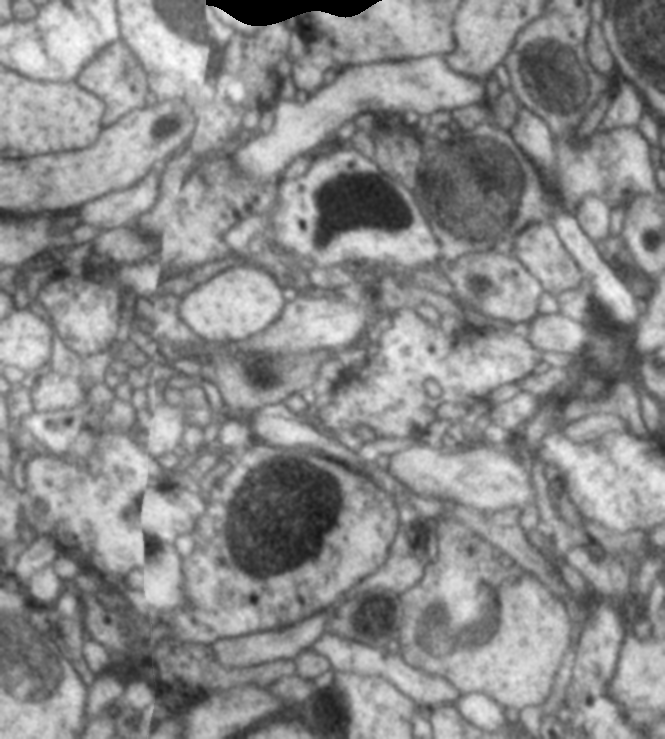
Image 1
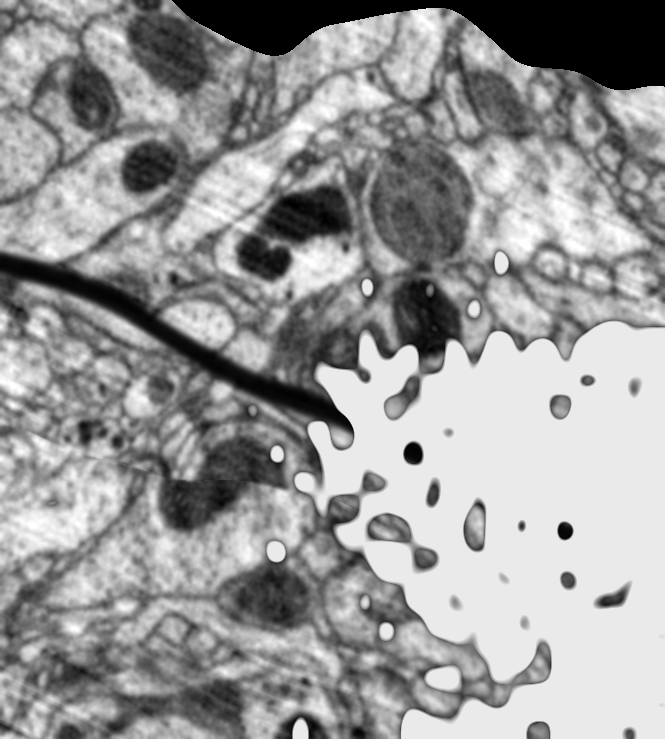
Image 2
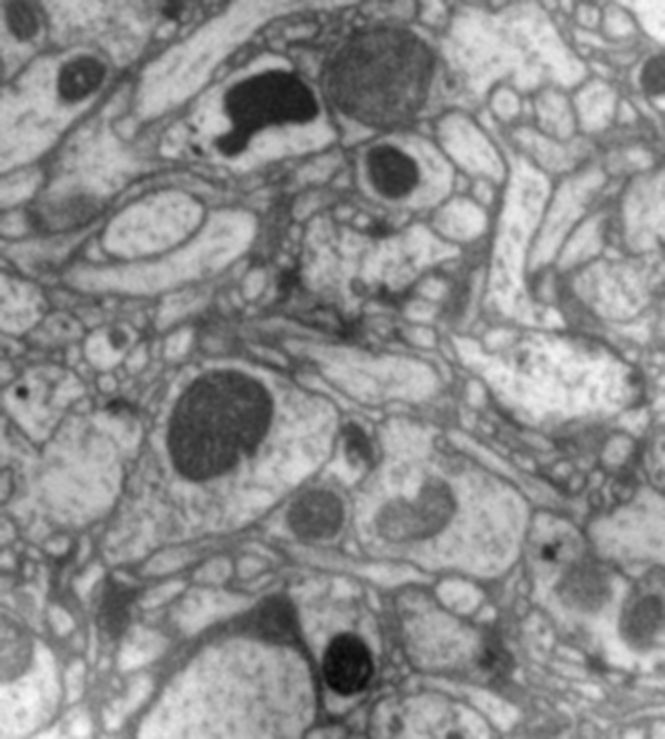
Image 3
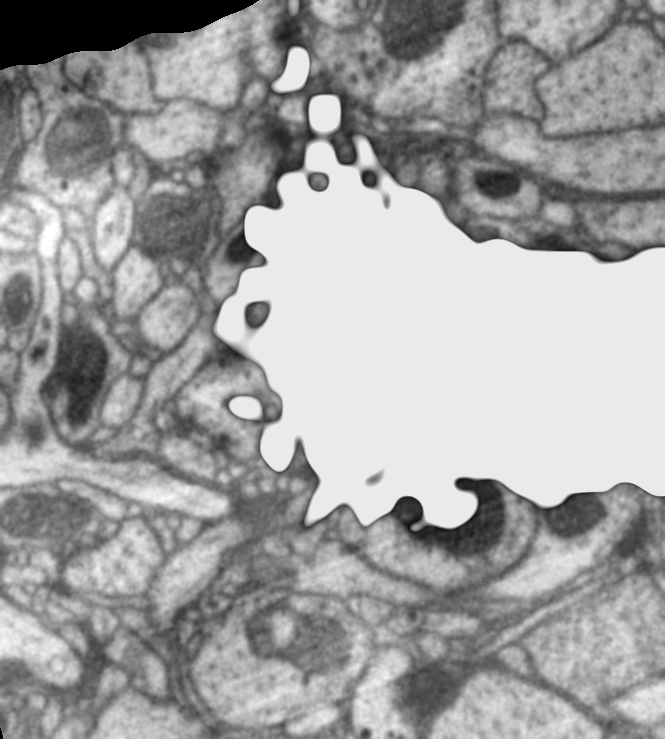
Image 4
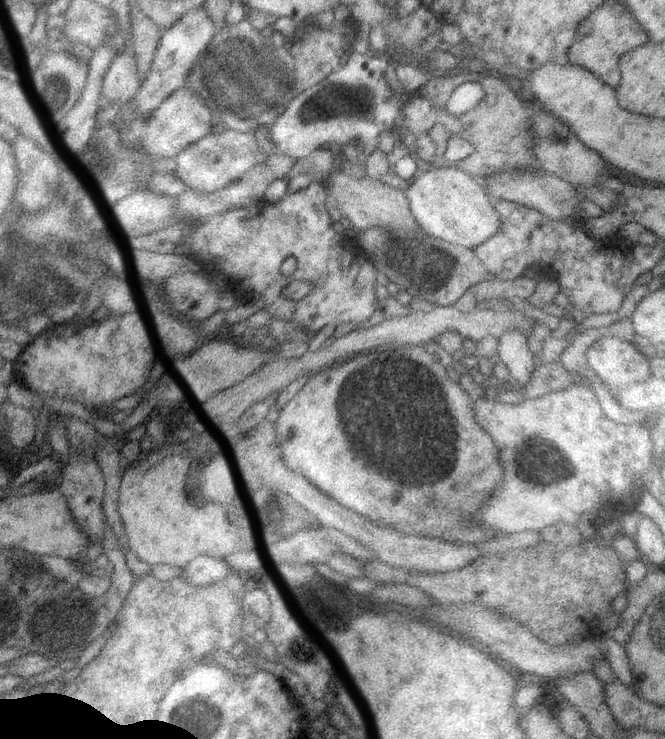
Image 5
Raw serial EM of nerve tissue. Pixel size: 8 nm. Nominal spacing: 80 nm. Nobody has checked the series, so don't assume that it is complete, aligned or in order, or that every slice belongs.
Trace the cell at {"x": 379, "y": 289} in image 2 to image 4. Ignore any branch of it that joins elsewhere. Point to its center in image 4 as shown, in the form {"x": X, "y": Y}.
{"x": 165, "y": 321}

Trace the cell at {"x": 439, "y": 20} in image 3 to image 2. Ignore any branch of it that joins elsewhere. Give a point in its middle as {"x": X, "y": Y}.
{"x": 458, "y": 102}

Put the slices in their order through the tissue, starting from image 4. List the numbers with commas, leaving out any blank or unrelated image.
4, 5, 1, 3, 2

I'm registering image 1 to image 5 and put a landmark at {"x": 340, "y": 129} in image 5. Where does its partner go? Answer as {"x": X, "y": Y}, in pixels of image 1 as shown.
{"x": 369, "y": 238}

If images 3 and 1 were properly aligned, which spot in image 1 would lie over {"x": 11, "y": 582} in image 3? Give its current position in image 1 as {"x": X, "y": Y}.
{"x": 47, "y": 608}

